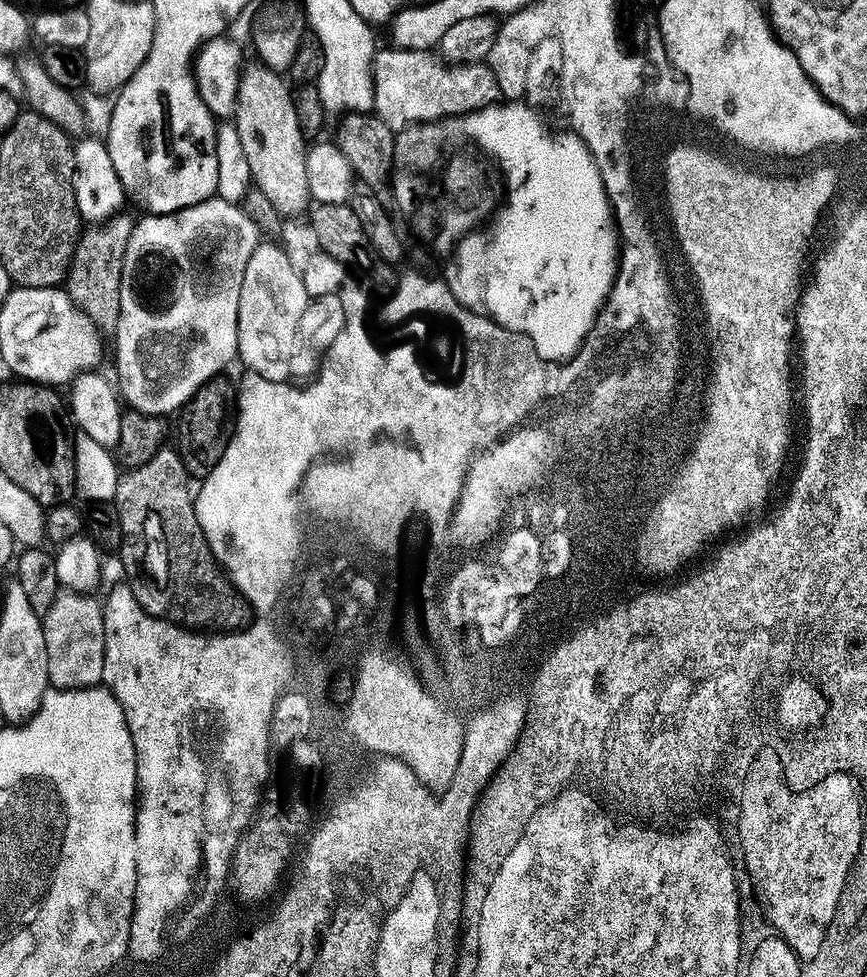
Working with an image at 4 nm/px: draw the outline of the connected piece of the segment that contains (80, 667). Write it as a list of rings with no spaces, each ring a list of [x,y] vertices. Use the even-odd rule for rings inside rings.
[[[57,595],[43,620],[46,657],[49,659],[49,682],[61,692],[79,692],[95,688],[104,678],[104,634],[106,612],[91,595]]]

